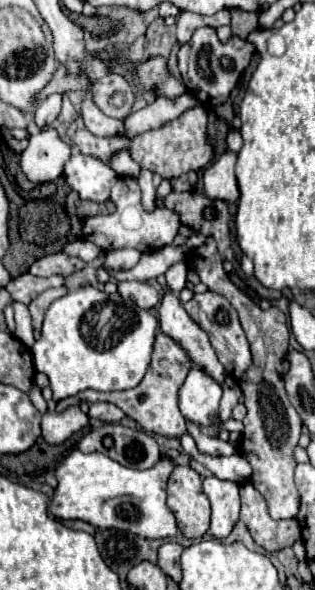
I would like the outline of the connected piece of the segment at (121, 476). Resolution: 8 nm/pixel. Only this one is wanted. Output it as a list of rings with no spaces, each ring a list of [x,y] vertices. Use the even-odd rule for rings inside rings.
[[[71,451],[57,467],[57,489],[49,503],[49,511],[59,519],[81,519],[101,529],[121,529],[145,539],[165,539],[177,533],[177,521],[167,507],[167,479],[173,461],[161,457],[151,469],[129,469],[103,453]]]

